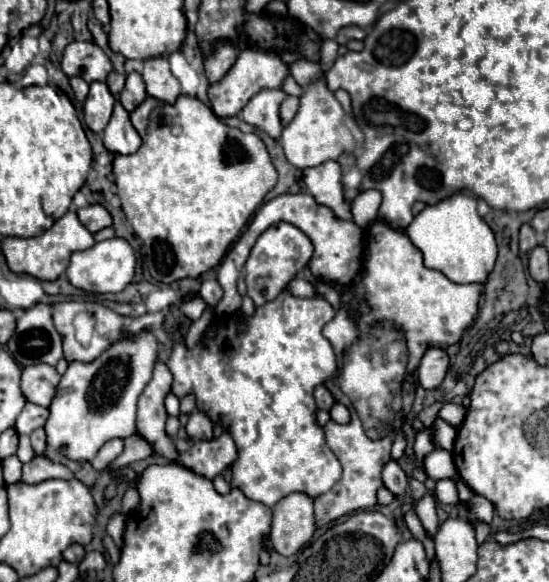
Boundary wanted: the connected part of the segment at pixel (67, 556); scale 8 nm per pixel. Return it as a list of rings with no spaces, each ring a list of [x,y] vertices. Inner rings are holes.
[[[70,545],[70,547],[64,551],[64,561],[78,565],[78,563],[84,559],[84,555],[86,555],[86,551],[84,551],[82,545]]]

